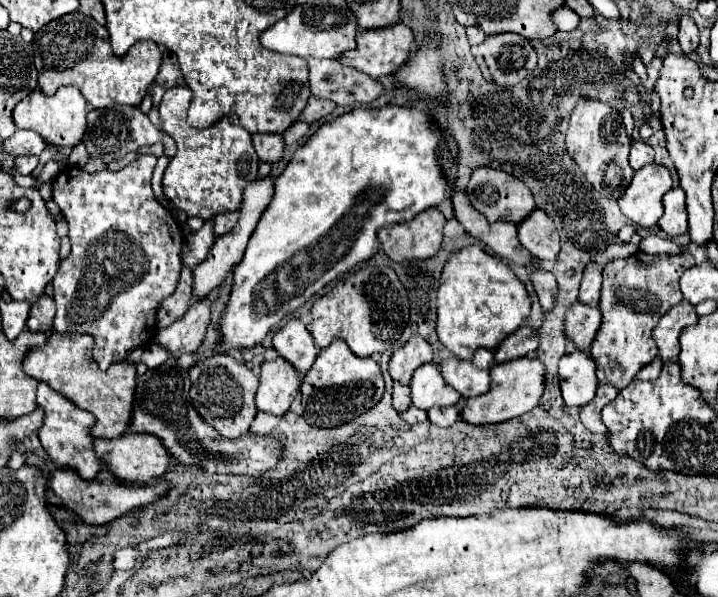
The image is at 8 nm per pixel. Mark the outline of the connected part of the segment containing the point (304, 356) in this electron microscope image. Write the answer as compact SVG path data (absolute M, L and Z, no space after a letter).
M290 318L276 334L274 334L274 350L292 362L298 372L308 372L316 360L316 344L310 330L304 326L300 318Z

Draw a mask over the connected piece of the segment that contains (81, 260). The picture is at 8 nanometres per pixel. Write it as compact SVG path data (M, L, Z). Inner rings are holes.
M142 154L126 168L112 172L102 170L88 174L82 168L66 166L54 180L52 200L60 206L66 222L68 236L72 242L72 252L60 264L54 276L54 302L56 302L56 332L80 332L92 334L94 338L94 360L102 370L110 364L126 360L128 352L146 346L156 334L156 308L172 294L176 282L180 280L180 250L182 250L182 230L172 218L172 214L154 198L150 188L150 178L156 166L154 154Z

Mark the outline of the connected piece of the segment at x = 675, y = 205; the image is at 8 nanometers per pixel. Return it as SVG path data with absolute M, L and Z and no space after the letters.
M672 188L664 194L664 216L658 226L668 236L680 236L688 232L688 214L686 214L686 194L682 188Z

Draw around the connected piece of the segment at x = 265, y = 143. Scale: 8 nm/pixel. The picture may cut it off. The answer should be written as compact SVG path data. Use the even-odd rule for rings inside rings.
M256 134L256 136L252 136L252 140L254 140L256 154L262 162L276 166L282 160L284 140L280 134Z

